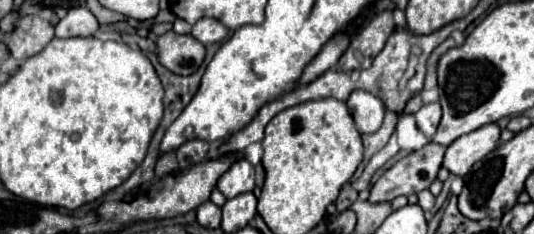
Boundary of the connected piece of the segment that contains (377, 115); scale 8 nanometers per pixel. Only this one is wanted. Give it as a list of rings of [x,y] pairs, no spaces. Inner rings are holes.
[[[354,89],[350,93],[346,105],[348,105],[348,109],[354,117],[356,129],[360,133],[374,133],[376,129],[380,129],[386,107],[376,95],[372,95],[368,91],[362,91],[362,89]]]

